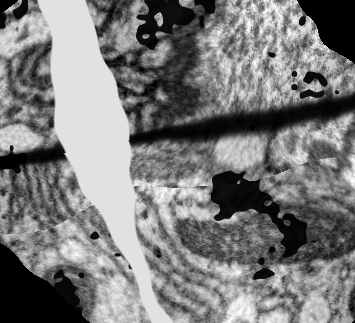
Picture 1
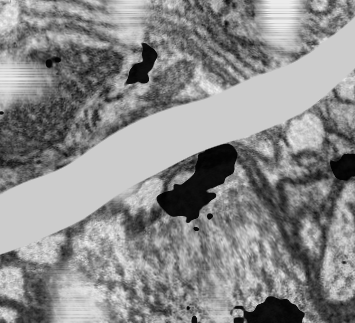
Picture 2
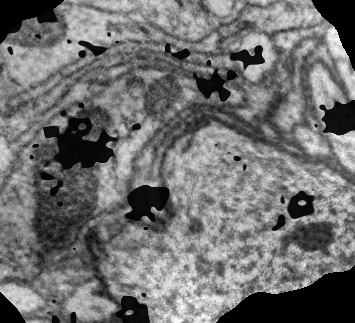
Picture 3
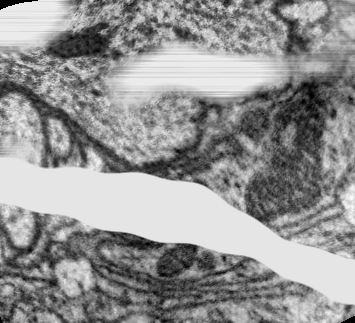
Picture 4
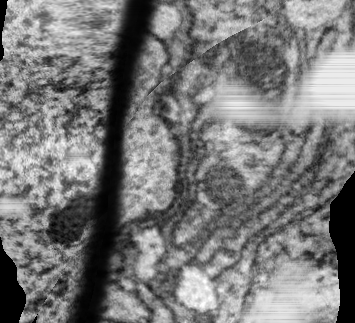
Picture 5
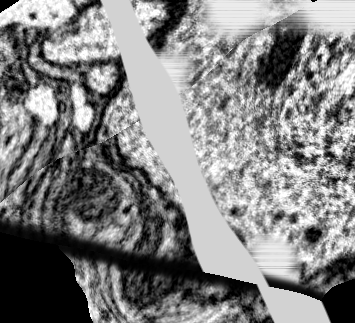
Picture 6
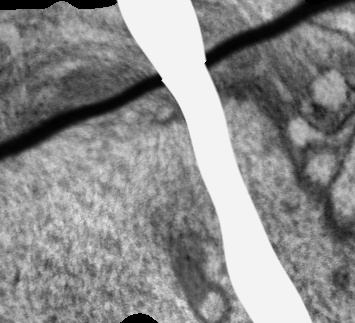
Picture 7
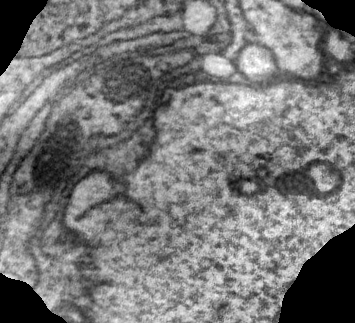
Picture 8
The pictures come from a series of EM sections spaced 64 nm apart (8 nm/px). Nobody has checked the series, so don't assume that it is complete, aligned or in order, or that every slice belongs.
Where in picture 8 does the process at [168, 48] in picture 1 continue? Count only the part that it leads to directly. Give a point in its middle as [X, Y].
[256, 62]

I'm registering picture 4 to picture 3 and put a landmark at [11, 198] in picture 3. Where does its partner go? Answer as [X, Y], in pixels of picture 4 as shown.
[350, 133]

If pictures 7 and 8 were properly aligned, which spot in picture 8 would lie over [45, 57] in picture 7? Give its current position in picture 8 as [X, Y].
[7, 194]

